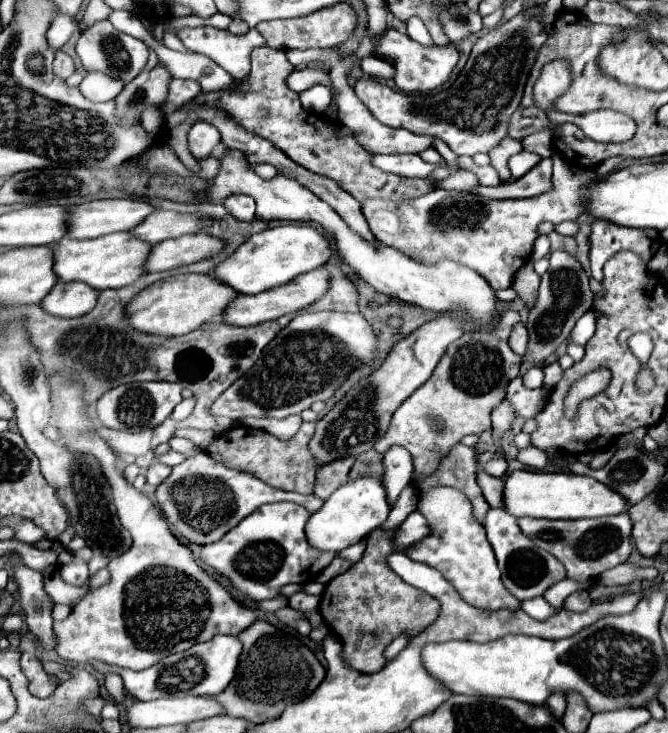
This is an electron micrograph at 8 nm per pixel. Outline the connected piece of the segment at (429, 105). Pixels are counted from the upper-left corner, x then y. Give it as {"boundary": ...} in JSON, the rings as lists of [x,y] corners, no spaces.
{"boundary":[[[521,12],[509,22],[501,24],[501,28],[493,28],[477,40],[465,68],[447,90],[437,94],[405,94],[373,78],[359,78],[355,84],[355,94],[385,126],[439,138],[447,142],[455,154],[489,154],[493,146],[499,144],[509,132],[509,120],[521,102],[531,68],[529,64],[535,62],[537,50],[545,40],[547,32],[543,24]]]}

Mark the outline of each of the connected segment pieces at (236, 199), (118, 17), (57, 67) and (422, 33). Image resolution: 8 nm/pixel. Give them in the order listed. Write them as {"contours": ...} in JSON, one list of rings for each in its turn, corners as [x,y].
{"contours":[[[[245,194],[227,196],[223,202],[225,210],[239,222],[251,222],[255,218],[255,202]]],[[[115,10],[115,12],[111,12],[109,22],[111,22],[117,30],[121,30],[121,32],[125,32],[125,34],[131,34],[131,36],[135,36],[135,38],[141,38],[141,40],[147,42],[147,44],[153,42],[151,36],[147,34],[147,30],[143,28],[143,24],[141,24],[133,14],[129,14],[129,12],[125,12],[125,10]]],[[[57,50],[57,52],[55,52],[55,60],[53,60],[53,74],[57,74],[57,78],[63,80],[63,78],[71,76],[73,70],[75,70],[75,66],[73,66],[71,56],[67,56],[65,52]]],[[[411,18],[411,20],[407,22],[407,34],[409,34],[409,38],[411,38],[411,40],[421,42],[423,46],[433,46],[433,44],[431,44],[433,40],[431,40],[429,32],[427,32],[425,24],[423,24],[419,18]]]]}

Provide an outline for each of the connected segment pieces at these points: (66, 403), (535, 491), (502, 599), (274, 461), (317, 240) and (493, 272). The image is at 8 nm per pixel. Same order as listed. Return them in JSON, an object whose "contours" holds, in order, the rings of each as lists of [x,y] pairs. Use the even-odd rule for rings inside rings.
{"contours":[[[[55,376],[51,386],[53,398],[61,404],[57,428],[67,438],[67,448],[71,452],[91,454],[101,462],[103,474],[113,490],[117,516],[133,538],[129,552],[109,562],[111,580],[101,588],[89,590],[87,596],[73,606],[69,618],[55,622],[55,652],[59,652],[59,658],[65,662],[87,662],[95,658],[119,668],[145,670],[169,654],[211,640],[215,634],[237,636],[255,622],[259,612],[233,600],[223,586],[205,574],[205,570],[197,568],[191,552],[169,532],[159,508],[129,486],[123,474],[117,472],[115,454],[97,434],[87,406],[81,400],[83,388],[65,376]]],[[[513,470],[505,482],[503,510],[515,518],[529,516],[529,518],[559,520],[557,516],[569,516],[561,520],[575,520],[575,518],[597,518],[597,516],[621,514],[627,510],[627,502],[605,484],[587,476],[577,476],[569,472]]],[[[431,488],[429,492],[419,494],[417,510],[427,518],[429,534],[405,550],[405,554],[411,560],[423,562],[439,570],[445,576],[445,580],[449,580],[453,588],[461,594],[461,598],[473,604],[475,608],[481,610],[519,608],[519,600],[513,598],[501,582],[497,560],[485,536],[485,528],[481,528],[481,524],[473,518],[471,504],[463,492],[455,488]]],[[[303,422],[299,432],[289,440],[279,440],[271,436],[265,430],[249,428],[249,426],[235,426],[223,434],[219,434],[207,448],[207,454],[213,460],[223,462],[229,468],[245,470],[255,476],[259,476],[263,482],[267,482],[273,488],[299,492],[299,494],[311,494],[315,484],[315,460],[309,452],[309,440],[315,432],[313,422]]],[[[283,224],[253,234],[231,256],[217,264],[209,272],[209,276],[221,280],[221,284],[229,284],[229,288],[233,288],[239,294],[259,294],[263,290],[287,284],[303,272],[323,266],[329,258],[329,242],[323,238],[323,234],[319,234],[319,230],[307,224]]],[[[559,152],[553,154],[553,168],[555,172],[551,178],[549,192],[535,198],[487,200],[467,192],[459,194],[457,190],[451,192],[433,190],[405,204],[389,204],[389,200],[363,200],[361,210],[373,236],[379,242],[395,246],[397,250],[425,264],[433,264],[445,258],[455,260],[481,274],[493,290],[509,288],[513,284],[515,272],[531,256],[533,242],[537,238],[537,226],[545,220],[553,224],[563,220],[577,220],[577,216],[581,214],[581,204],[587,196],[583,186],[589,180],[597,180],[591,168],[581,174],[571,174],[569,162]],[[459,196],[461,196],[461,212],[459,212]]]]}

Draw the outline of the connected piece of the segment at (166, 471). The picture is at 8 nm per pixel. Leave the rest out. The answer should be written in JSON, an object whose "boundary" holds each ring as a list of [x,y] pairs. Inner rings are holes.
{"boundary":[[[151,464],[149,468],[147,468],[147,472],[145,472],[145,476],[147,476],[147,484],[151,484],[151,486],[159,486],[167,476],[171,474],[171,468],[169,466],[165,466],[165,464]]]}

